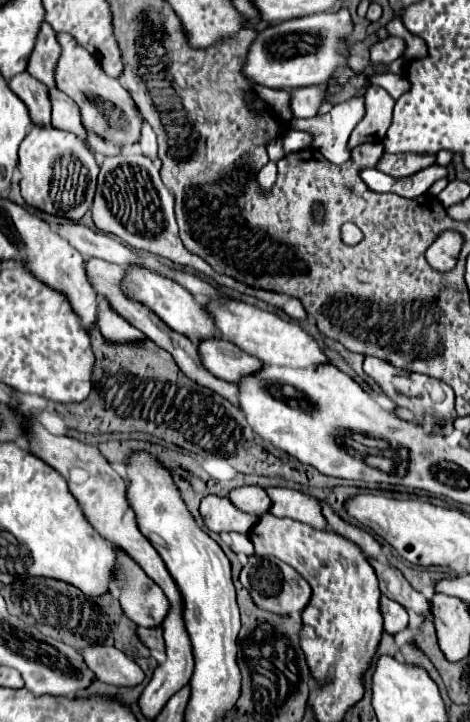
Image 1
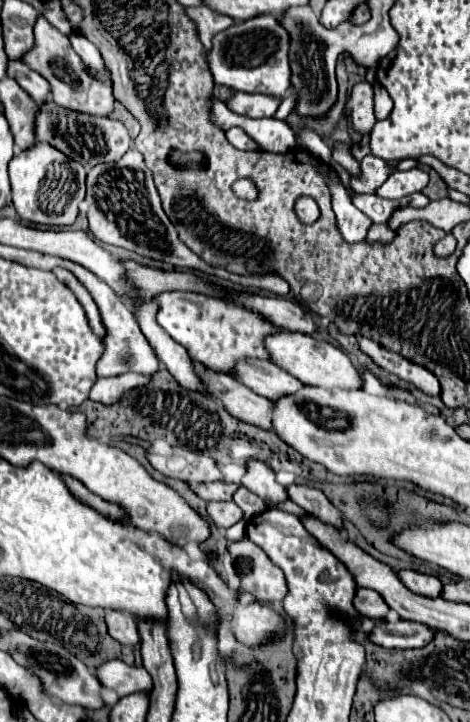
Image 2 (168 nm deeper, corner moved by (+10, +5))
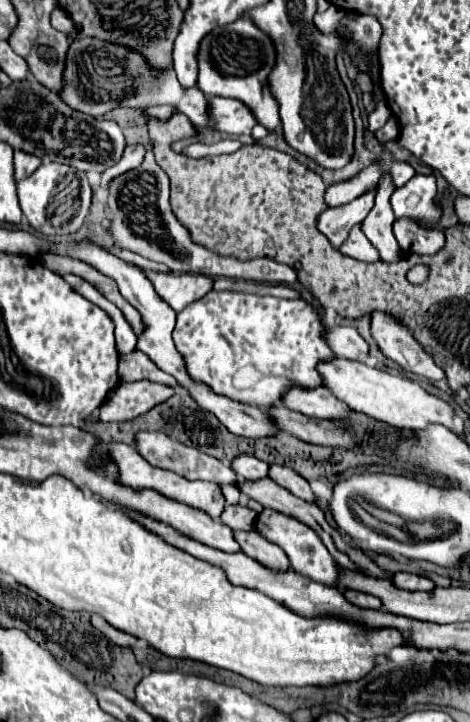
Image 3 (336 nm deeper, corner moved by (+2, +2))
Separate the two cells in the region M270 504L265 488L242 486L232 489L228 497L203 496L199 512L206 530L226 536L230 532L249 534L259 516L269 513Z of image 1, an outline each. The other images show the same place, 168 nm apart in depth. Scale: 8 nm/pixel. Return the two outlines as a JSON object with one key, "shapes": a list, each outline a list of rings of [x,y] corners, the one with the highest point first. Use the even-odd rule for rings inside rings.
{"shapes":[[[[259,486],[238,487],[228,493],[228,499],[242,512],[252,513],[256,516],[269,513],[271,502],[265,488]]],[[[203,496],[199,508],[205,529],[226,536],[230,532],[249,534],[259,520],[259,516],[237,509],[226,496]]]]}

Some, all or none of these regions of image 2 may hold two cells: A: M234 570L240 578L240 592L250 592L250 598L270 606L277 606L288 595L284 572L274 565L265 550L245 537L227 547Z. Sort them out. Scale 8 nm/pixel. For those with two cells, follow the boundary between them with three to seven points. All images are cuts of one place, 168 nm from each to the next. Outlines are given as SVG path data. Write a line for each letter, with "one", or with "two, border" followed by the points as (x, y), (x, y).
A: one

